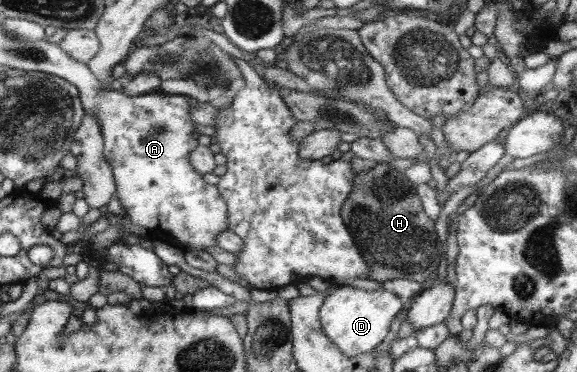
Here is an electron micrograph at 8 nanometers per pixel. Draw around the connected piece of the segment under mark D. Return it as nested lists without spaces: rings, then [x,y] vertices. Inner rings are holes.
[[[333,284],[320,309],[321,326],[338,349],[348,356],[372,351],[386,341],[390,323],[402,311],[402,301],[389,286],[378,290],[363,290],[353,286]]]

